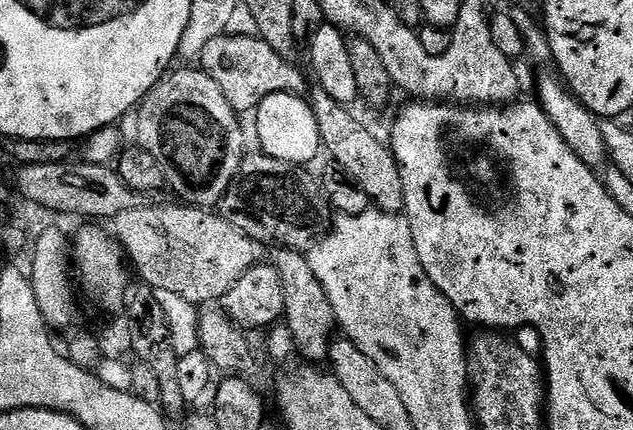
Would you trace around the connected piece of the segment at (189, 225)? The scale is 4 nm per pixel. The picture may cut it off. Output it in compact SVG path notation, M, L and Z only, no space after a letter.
M149 203L133 211L121 211L121 215L113 218L113 236L123 246L123 252L134 272L135 269L139 272L138 280L142 284L149 285L154 290L173 291L173 295L181 295L181 299L189 299L189 303L200 307L222 302L224 295L237 287L237 279L241 279L241 275L256 265L256 242L250 241L242 231L233 227L233 223L220 217L218 212L186 203L174 204Z

